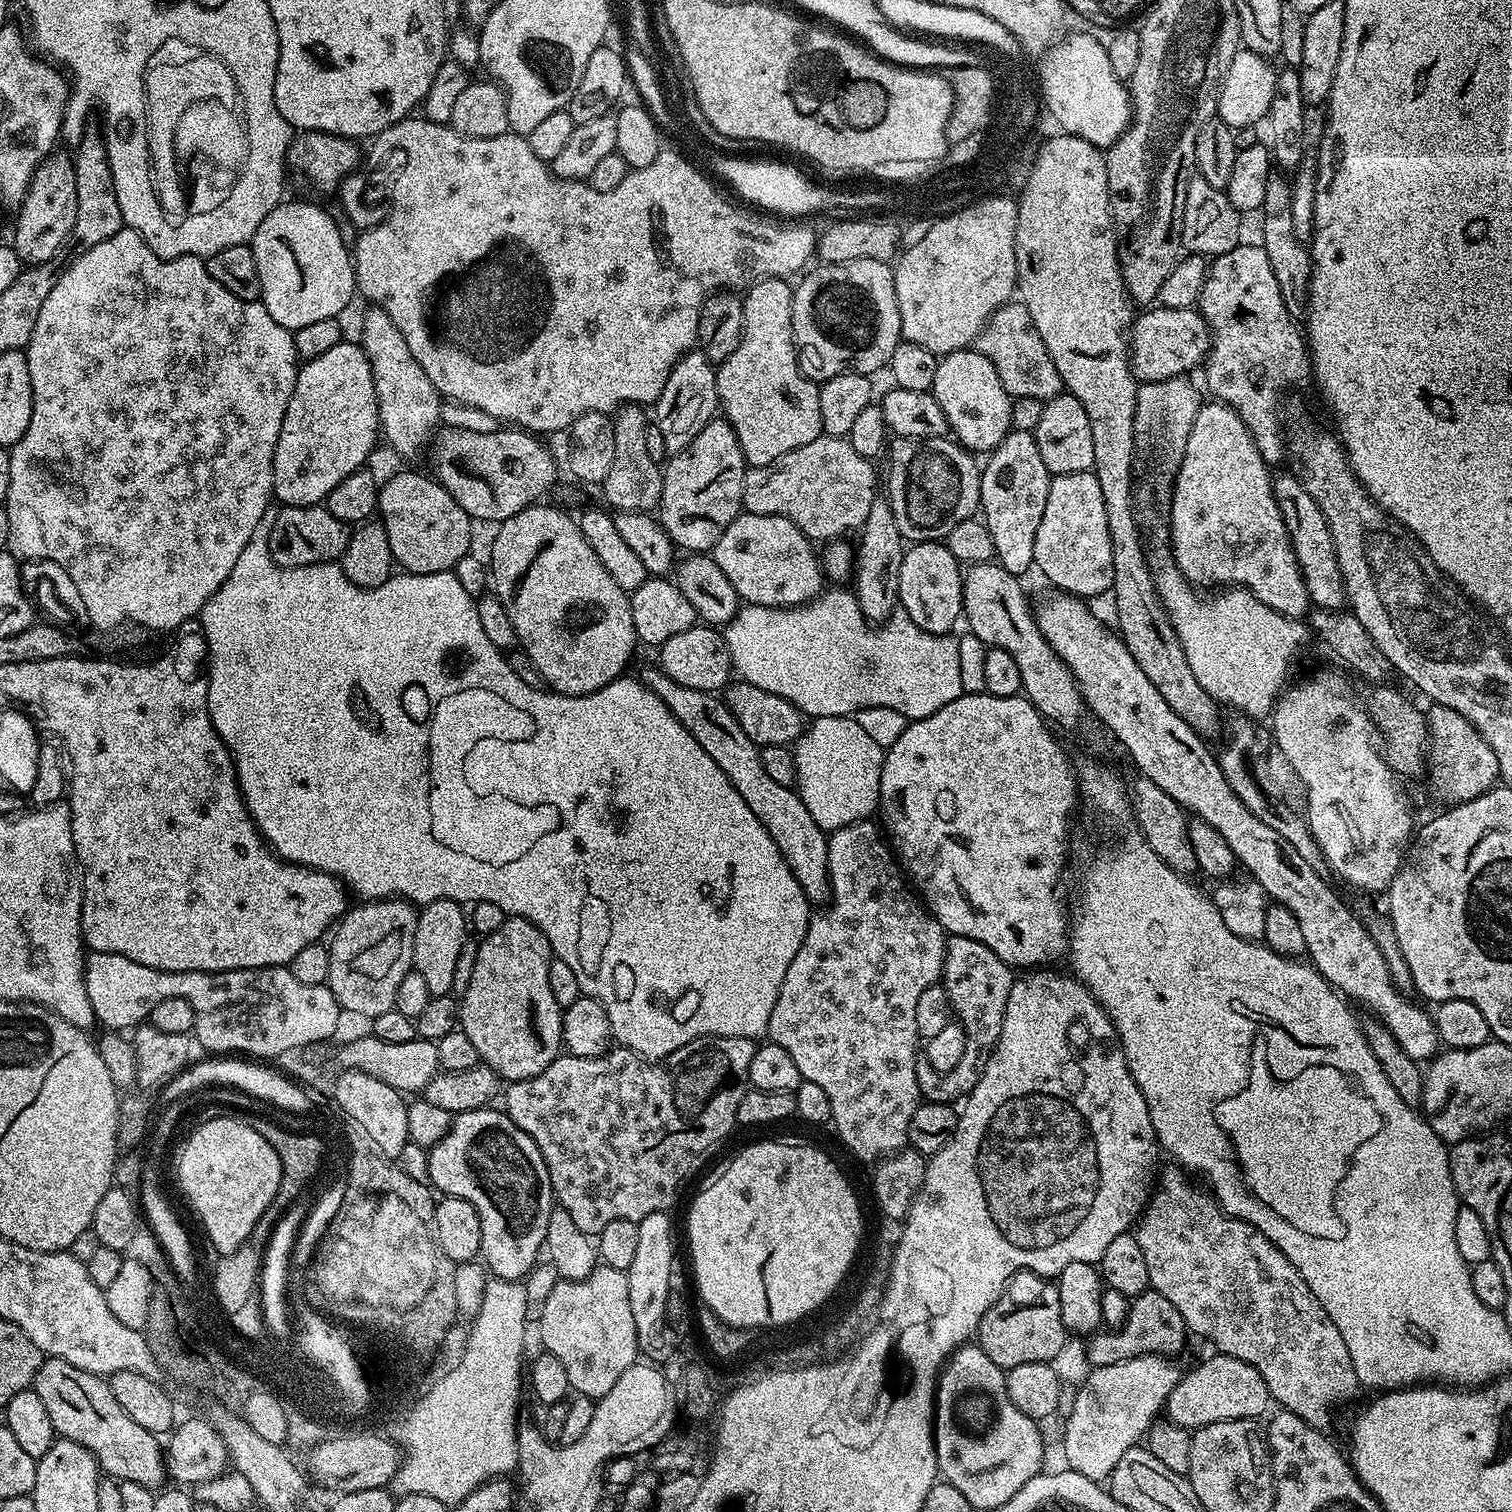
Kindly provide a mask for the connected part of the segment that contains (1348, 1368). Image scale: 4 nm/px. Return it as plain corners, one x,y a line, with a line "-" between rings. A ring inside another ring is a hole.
1179,1166
1171,1167
1165,1172
1163,1169
1159,1173
1158,1183
1155,1185
1152,1195
1148,1197
1148,1202
1145,1204
1143,1212
1140,1213
1139,1221
1134,1228
1136,1241
1138,1246
1142,1246
1142,1254
1146,1258
1146,1270
1150,1274
1151,1291
1162,1294
1162,1298
1166,1298
1166,1302
1170,1302
1170,1306
1174,1306
1174,1310
1178,1310
1178,1314
1182,1314
1184,1327
1193,1337
1201,1336
1202,1339
1209,1340
1216,1347
1213,1349
1217,1353
1233,1356
1254,1366
1258,1370
1258,1374
1262,1374
1262,1382
1266,1382
1269,1397
1275,1403
1277,1400
1281,1409
1298,1414
1308,1424
1313,1424
1315,1428
1327,1429
1327,1424
1332,1420
1332,1407
1339,1400
1354,1399
1356,1391
1361,1391
1362,1388
1360,1379
1354,1374
1354,1362
1350,1362
1350,1350
1346,1350
1346,1342
1342,1342
1342,1334
1338,1334
1338,1326
1334,1326
1330,1314
1326,1310
1322,1310
1318,1298
1314,1298
1314,1294
1310,1294
1310,1286
1306,1286
1302,1274
1298,1274
1298,1270
1286,1258
1284,1251
1269,1236
1262,1234
1253,1224
1247,1224
1246,1221
1239,1220
1236,1216
1229,1216
1217,1204
1215,1195
1209,1194
1203,1187
1201,1187
1202,1189
1195,1188
1188,1181
1189,1173
1185,1169

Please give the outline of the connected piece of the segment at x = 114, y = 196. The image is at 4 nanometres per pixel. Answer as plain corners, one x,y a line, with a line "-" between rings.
85,127
84,134
75,148
72,165
74,166
74,186
78,186
78,218
74,218
74,230
70,240
73,245
77,244
77,249
83,250
90,246
98,246
98,242
106,242
106,238
116,236
118,230
125,227
125,222
122,218
122,210
118,206
118,194
114,190
114,178
108,161
108,145
104,143
101,129

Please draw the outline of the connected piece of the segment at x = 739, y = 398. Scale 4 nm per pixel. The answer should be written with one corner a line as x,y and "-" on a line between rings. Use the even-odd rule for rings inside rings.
765,276
753,283
748,293
743,293
744,329
738,348
716,368
716,398
722,409
723,419
738,434
745,465
761,468
806,442
822,435
822,410
818,406
820,389
817,381
809,380
796,358
796,340
792,337
793,285
778,276

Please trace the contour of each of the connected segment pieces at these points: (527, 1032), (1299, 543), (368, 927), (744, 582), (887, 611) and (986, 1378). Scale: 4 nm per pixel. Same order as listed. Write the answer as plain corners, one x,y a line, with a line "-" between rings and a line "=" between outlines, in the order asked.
521,916
505,919
494,934
479,941
474,958
474,975
470,978
466,994
458,1000
458,1028
466,1034
466,1038
470,1038
470,1042
474,1042
474,1050
478,1050
481,1061
493,1068
501,1081
534,1078
561,1055
564,1018
558,1002
554,1002
554,993
550,991
550,962
553,959
546,934
=
1291,474
1276,476
1272,482
1278,506
1282,510
1282,518
1286,522
1286,530
1292,539
1292,549
1298,558
1298,566
1302,570
1302,578
1306,582
1309,601
1315,607
1325,608
1331,612
1343,609
1346,604
1342,570
1338,570
1338,558
1334,550
1334,538
1330,534
1330,526
1318,510
1318,502
1306,494
1306,490
=
389,898
375,902
360,902
349,907
335,925
336,937
328,944
330,954
330,978
327,986
334,994
345,1013
371,1018
386,1014
386,1010
396,1007
398,985
408,972
413,971
414,930
416,929
417,909
403,898
=
741,511
740,515
726,526
722,538
711,550
711,557
718,562
718,570
730,578
730,586
740,595
744,604
757,604
767,608
799,608
821,595
826,584
821,557
814,549
813,541
802,534
802,530
794,522
784,516
763,516
753,512
=
877,498
870,506
870,514
858,533
860,548
854,554
854,591
862,614
869,622
883,622
897,611
898,570
902,570
902,558
906,541
898,530
894,510
887,498
=
969,1342
949,1356
934,1387
939,1475
965,1496
973,1510
994,1510
1008,1504
1010,1498
1045,1467
1041,1425
1010,1402
1005,1369
994,1366
975,1343

